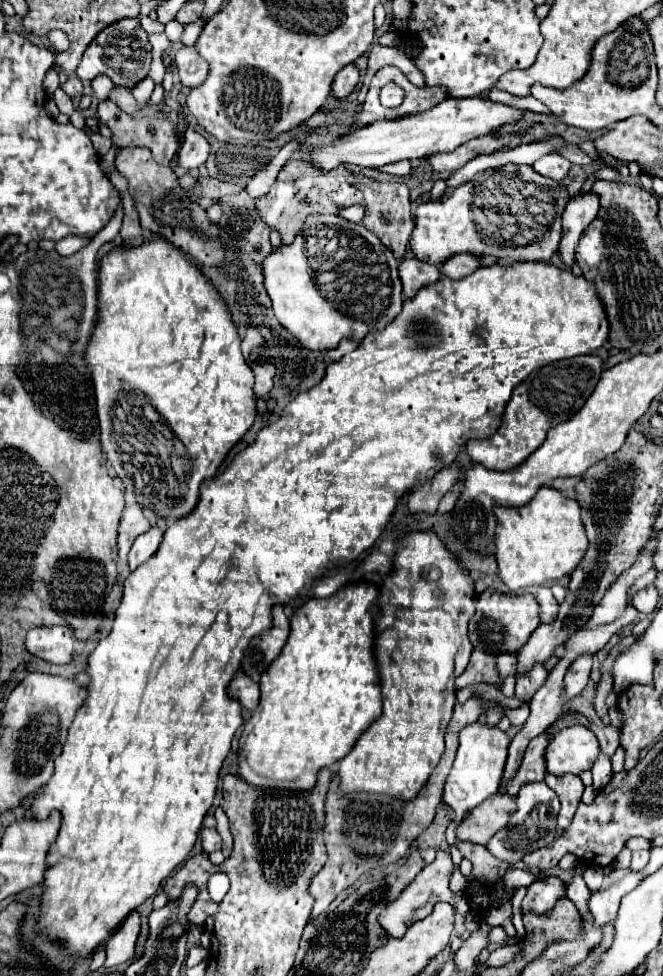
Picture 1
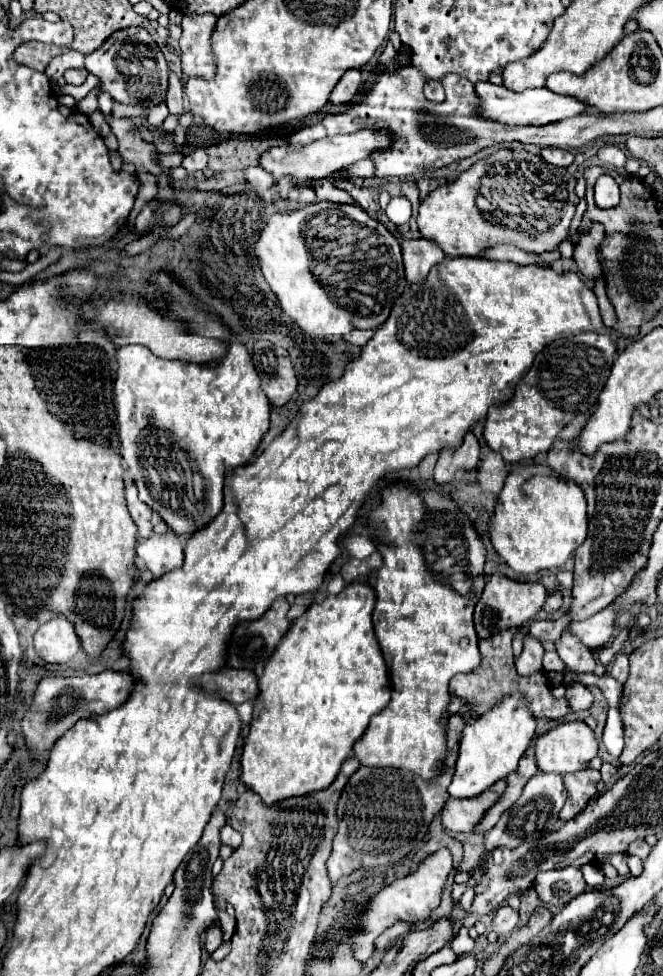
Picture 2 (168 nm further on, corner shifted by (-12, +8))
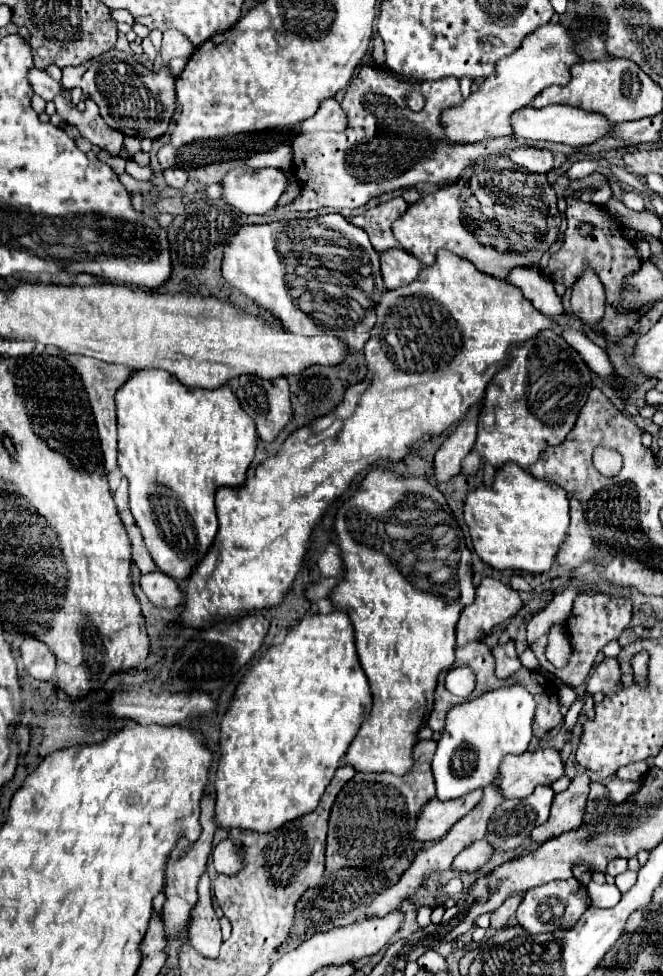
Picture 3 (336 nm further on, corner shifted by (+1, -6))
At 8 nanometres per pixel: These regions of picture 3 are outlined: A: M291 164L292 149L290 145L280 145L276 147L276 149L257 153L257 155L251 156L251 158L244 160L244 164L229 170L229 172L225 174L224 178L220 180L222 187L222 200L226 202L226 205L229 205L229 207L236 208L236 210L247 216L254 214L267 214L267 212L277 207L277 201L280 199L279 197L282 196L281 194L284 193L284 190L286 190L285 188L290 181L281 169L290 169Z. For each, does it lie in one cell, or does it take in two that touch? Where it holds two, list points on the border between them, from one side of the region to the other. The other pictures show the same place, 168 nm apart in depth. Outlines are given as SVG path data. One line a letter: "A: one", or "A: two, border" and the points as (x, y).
A: two, border (244, 164), (254, 168), (272, 166), (280, 169)

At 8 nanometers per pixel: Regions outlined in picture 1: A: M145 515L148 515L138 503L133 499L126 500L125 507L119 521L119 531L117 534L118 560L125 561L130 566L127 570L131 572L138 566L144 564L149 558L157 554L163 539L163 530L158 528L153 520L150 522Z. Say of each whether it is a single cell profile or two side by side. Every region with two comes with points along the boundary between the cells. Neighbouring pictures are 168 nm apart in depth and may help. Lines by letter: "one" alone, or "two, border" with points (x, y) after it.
A: two, border (153, 524), (133, 542), (127, 552), (125, 561)

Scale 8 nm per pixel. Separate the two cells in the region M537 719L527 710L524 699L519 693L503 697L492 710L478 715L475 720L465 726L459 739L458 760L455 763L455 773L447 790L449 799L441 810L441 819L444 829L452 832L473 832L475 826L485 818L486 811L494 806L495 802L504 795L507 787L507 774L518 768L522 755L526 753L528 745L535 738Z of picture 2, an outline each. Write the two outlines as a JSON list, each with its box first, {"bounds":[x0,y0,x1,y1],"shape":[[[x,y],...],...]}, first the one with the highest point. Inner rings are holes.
[{"bounds":[447,693,536,799],"shape":[[[513,693],[465,726],[459,739],[455,773],[447,790],[449,799],[475,798],[498,780],[507,779],[507,774],[518,768],[520,758],[535,738],[536,720],[527,710],[522,695]]]},{"bounds":[440,779,507,833],"shape":[[[502,779],[475,798],[448,799],[440,813],[444,829],[472,833],[475,826],[485,818],[486,811],[504,795],[506,787],[507,779]]]}]

